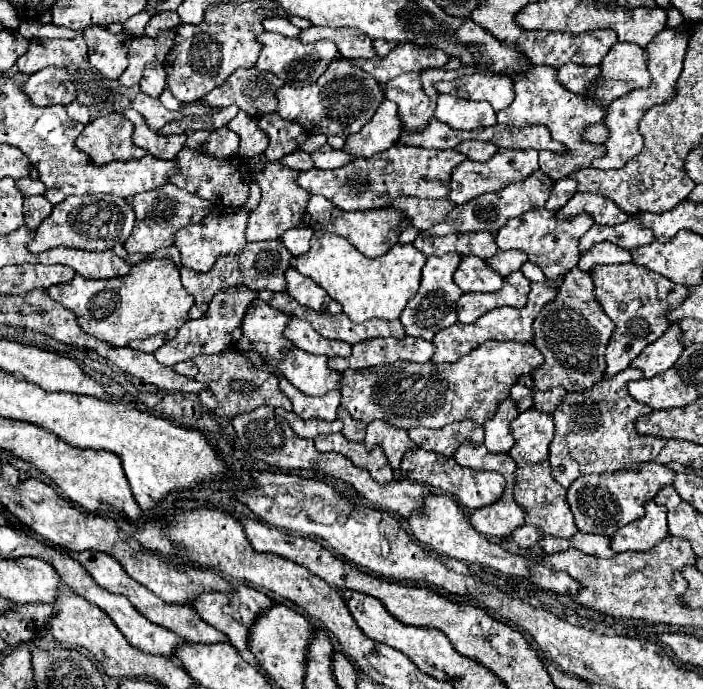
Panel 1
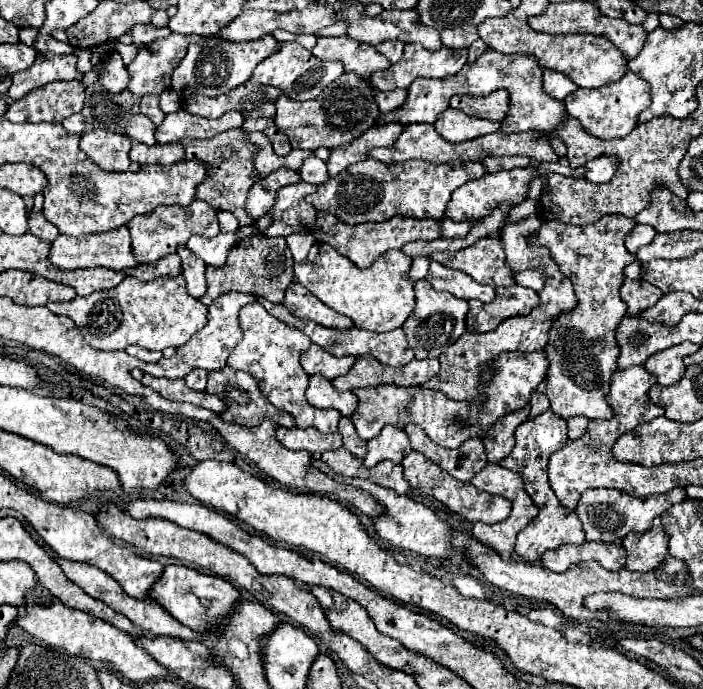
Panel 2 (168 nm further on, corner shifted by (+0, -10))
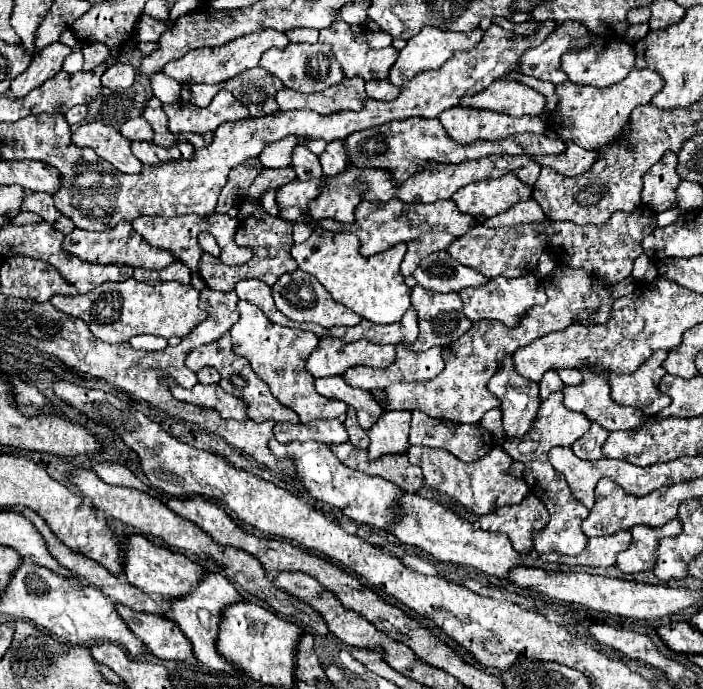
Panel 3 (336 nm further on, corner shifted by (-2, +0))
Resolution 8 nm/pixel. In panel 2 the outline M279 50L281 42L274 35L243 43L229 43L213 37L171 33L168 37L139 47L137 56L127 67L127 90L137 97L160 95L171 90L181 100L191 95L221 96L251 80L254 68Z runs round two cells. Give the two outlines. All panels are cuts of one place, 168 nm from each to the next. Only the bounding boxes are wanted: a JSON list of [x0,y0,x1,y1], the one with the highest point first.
[[127,33,207,97],[170,35,281,100]]

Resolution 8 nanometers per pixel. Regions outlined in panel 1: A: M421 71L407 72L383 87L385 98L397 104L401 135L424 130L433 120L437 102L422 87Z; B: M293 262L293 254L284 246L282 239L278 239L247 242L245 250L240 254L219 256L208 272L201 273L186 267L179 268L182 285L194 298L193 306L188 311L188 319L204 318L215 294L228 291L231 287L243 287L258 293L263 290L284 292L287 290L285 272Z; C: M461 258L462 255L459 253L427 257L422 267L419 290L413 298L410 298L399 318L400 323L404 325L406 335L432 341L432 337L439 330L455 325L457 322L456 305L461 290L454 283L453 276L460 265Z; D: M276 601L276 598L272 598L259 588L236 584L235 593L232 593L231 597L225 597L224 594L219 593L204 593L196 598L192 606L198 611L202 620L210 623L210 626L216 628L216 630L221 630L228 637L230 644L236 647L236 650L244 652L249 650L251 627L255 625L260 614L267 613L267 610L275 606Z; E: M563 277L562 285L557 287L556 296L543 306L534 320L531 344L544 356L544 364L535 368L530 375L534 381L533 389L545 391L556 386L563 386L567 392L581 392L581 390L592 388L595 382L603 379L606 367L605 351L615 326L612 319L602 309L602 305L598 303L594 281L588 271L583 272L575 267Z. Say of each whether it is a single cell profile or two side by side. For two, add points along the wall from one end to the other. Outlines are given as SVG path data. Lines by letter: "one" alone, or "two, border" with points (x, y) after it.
A: one
B: one
C: one
D: one
E: one

